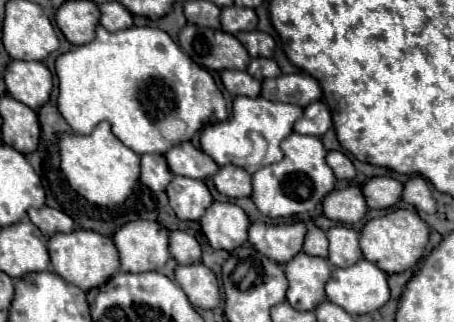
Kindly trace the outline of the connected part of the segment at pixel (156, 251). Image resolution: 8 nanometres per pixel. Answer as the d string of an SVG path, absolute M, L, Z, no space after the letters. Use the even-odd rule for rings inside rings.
M135 220L125 224L113 236L121 258L121 270L139 274L163 268L171 256L167 236L169 232L157 222Z

